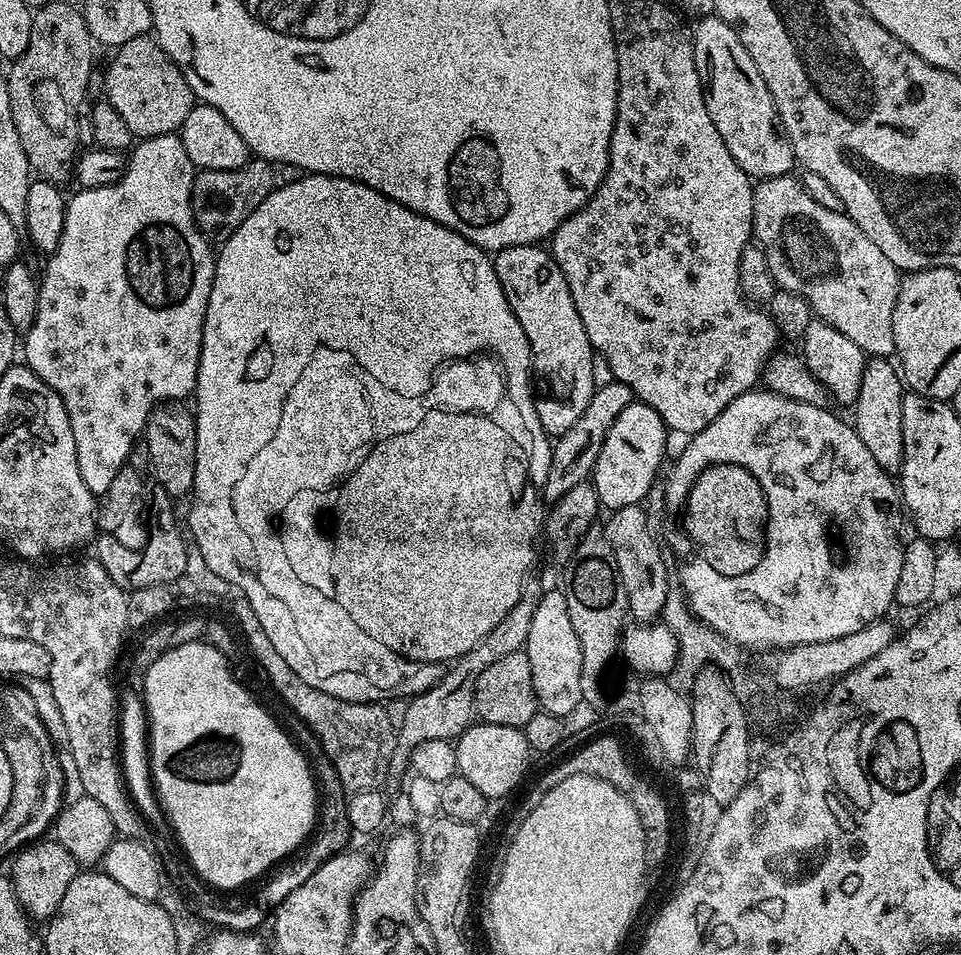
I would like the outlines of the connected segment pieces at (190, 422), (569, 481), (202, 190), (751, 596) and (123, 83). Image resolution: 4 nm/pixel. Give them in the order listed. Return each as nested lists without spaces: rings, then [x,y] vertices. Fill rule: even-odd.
[[[161,402],[153,407],[148,421],[144,423],[142,448],[148,451],[148,464],[152,467],[152,476],[157,480],[159,491],[168,493],[169,497],[187,497],[194,482],[194,458],[196,457],[196,417],[191,407],[183,408],[180,402]]]
[[[619,382],[601,383],[590,398],[590,406],[582,410],[578,422],[566,430],[566,434],[555,437],[550,455],[546,463],[550,466],[550,474],[546,474],[546,482],[542,489],[545,501],[555,502],[565,496],[574,486],[585,483],[591,477],[592,468],[596,465],[598,450],[602,450],[602,442],[606,442],[608,428],[614,426],[614,418],[626,410],[626,406],[634,403],[630,386]]]
[[[259,158],[249,159],[238,170],[200,170],[196,173],[196,181],[192,187],[192,213],[200,231],[212,242],[227,240],[242,222],[277,187],[277,169],[269,161]]]
[[[753,390],[734,398],[734,402],[730,402],[730,406],[726,406],[726,410],[722,410],[722,414],[718,414],[718,418],[706,426],[706,430],[696,433],[685,444],[688,445],[677,458],[672,476],[676,480],[693,480],[684,496],[684,521],[680,524],[684,532],[674,533],[670,545],[679,560],[688,607],[696,619],[733,640],[744,650],[779,650],[810,642],[826,642],[830,638],[843,638],[845,634],[854,634],[854,630],[862,630],[862,626],[888,616],[888,601],[889,604],[895,601],[898,573],[902,570],[904,557],[904,544],[896,537],[892,529],[892,516],[888,513],[888,508],[898,504],[898,484],[882,470],[882,466],[878,466],[878,462],[874,462],[870,450],[862,446],[862,438],[858,438],[851,423],[843,424],[828,408],[794,402],[767,390]]]
[[[151,35],[130,38],[123,46],[111,53],[108,69],[103,69],[103,95],[122,114],[133,137],[170,136],[179,133],[186,122],[186,114],[197,103],[182,70],[162,50]]]

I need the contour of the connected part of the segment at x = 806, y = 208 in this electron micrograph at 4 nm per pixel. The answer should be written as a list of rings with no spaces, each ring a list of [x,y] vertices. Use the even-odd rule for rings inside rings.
[[[795,175],[775,176],[761,180],[754,188],[754,218],[752,234],[755,243],[766,254],[770,274],[777,289],[793,292],[807,300],[813,317],[825,320],[834,330],[842,330],[854,346],[858,346],[868,358],[888,358],[896,351],[894,346],[894,302],[898,302],[898,290],[902,273],[900,269],[858,230],[858,226],[844,212],[826,210],[818,206],[804,189],[803,179]]]

